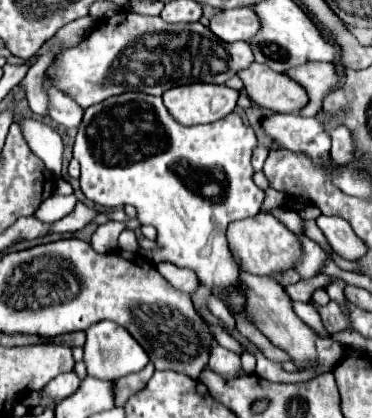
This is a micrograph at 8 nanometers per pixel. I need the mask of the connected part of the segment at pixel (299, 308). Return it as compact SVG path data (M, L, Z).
M294 302L294 312L302 318L302 322L306 322L320 338L326 338L328 332L320 320L320 316L316 314L316 310L312 308L312 304L304 304L304 302Z

